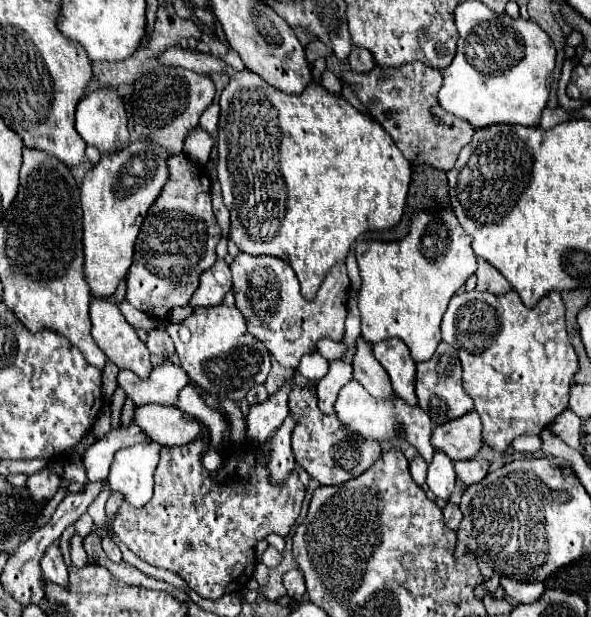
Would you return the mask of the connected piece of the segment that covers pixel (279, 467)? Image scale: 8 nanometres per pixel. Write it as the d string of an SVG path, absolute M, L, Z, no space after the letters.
M287 416L283 426L275 430L271 442L271 456L269 456L269 474L273 482L285 480L285 476L295 468L295 456L291 450L291 432L295 428L295 420Z

